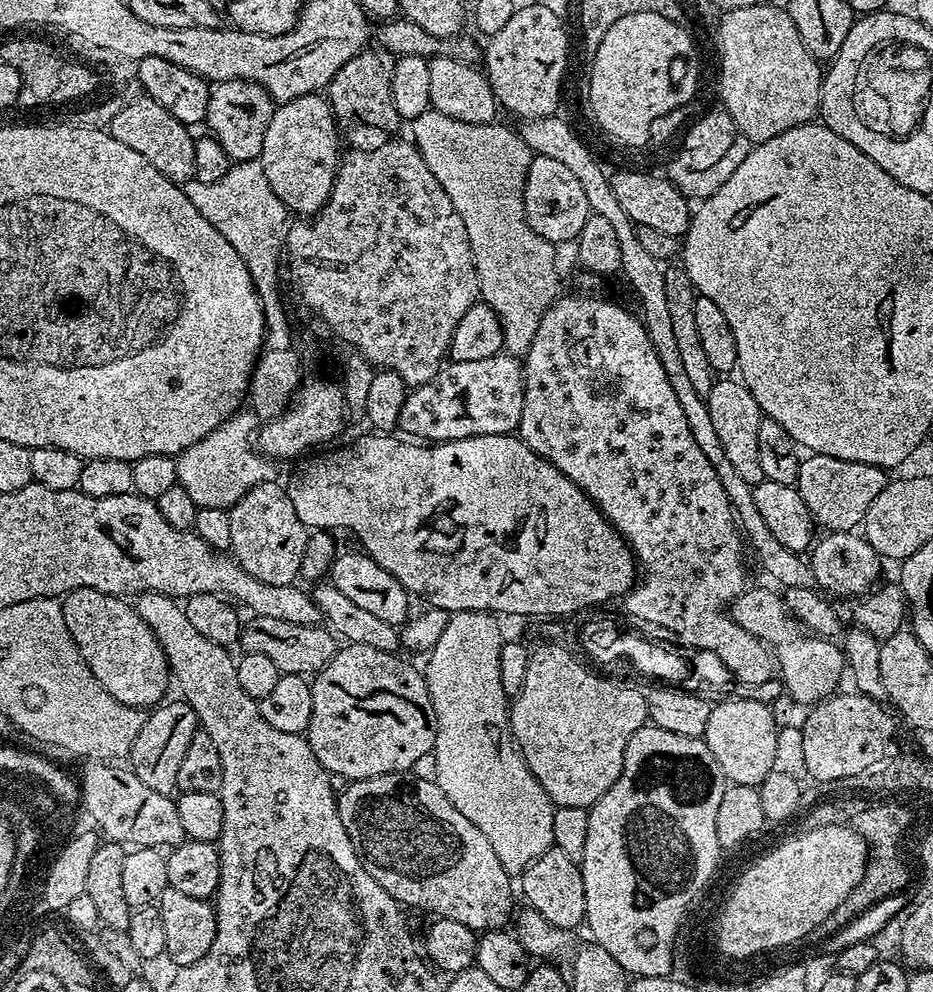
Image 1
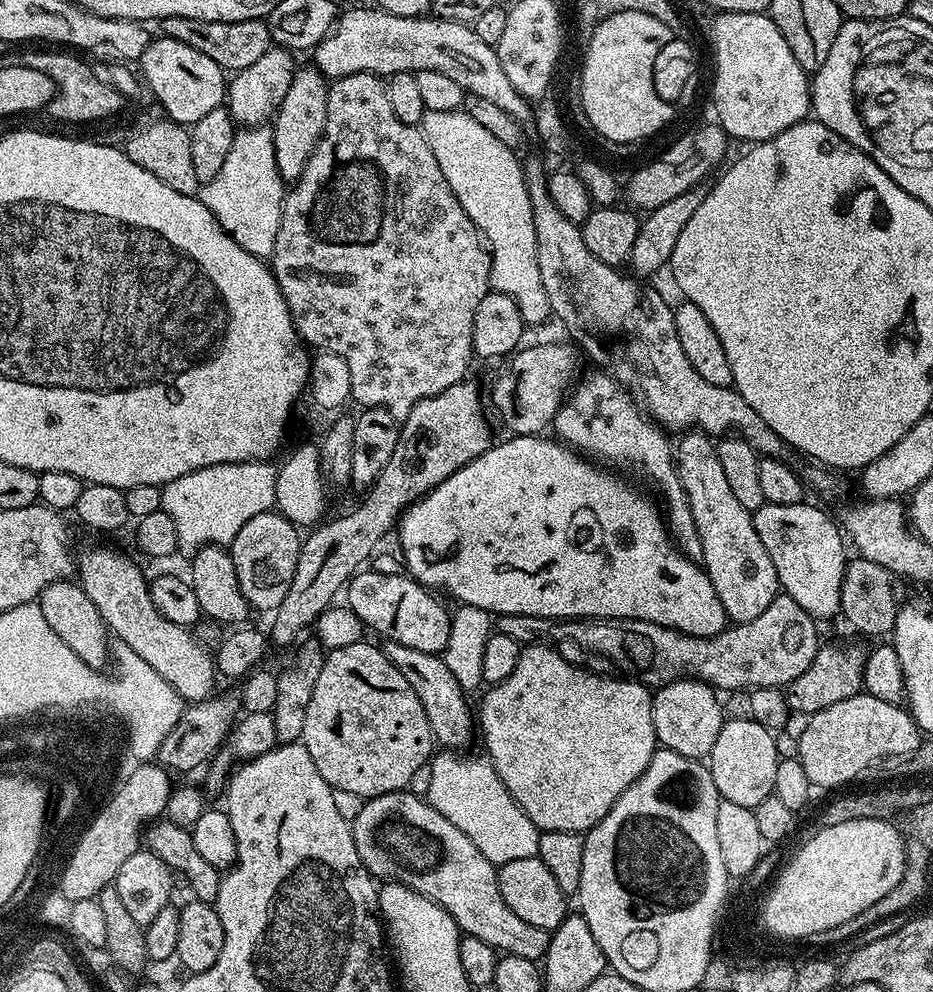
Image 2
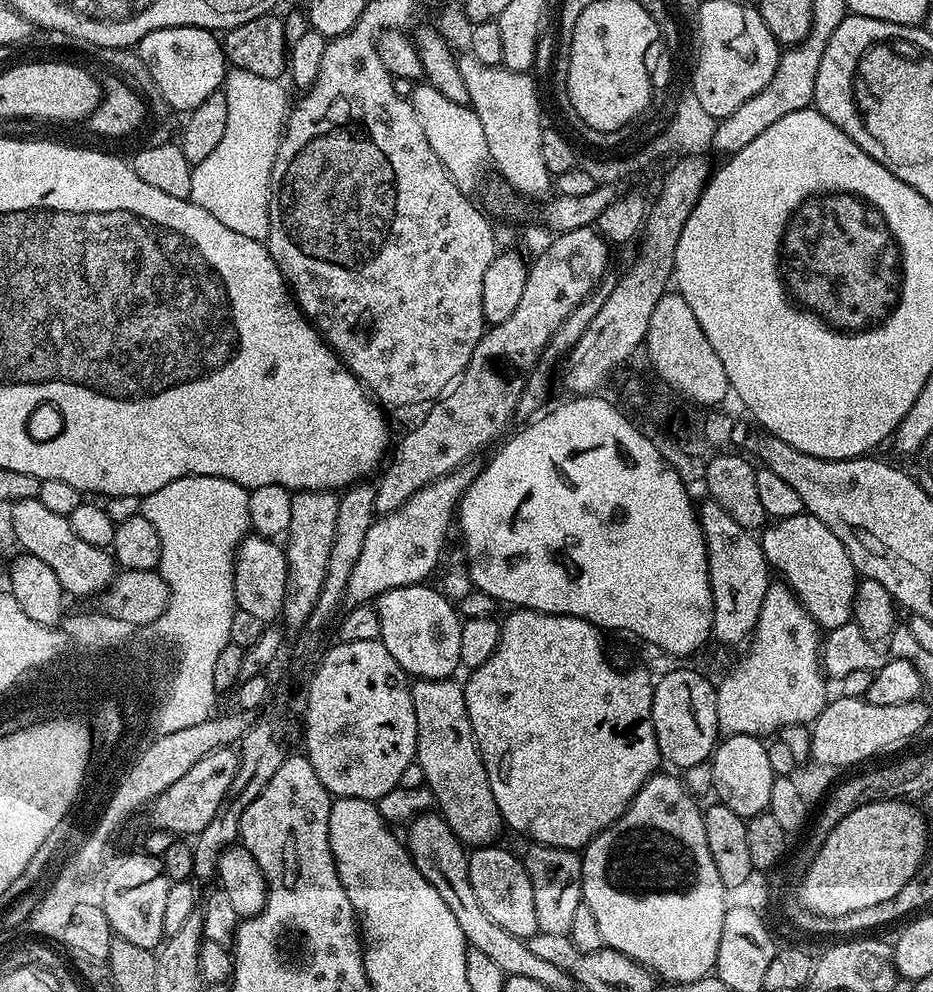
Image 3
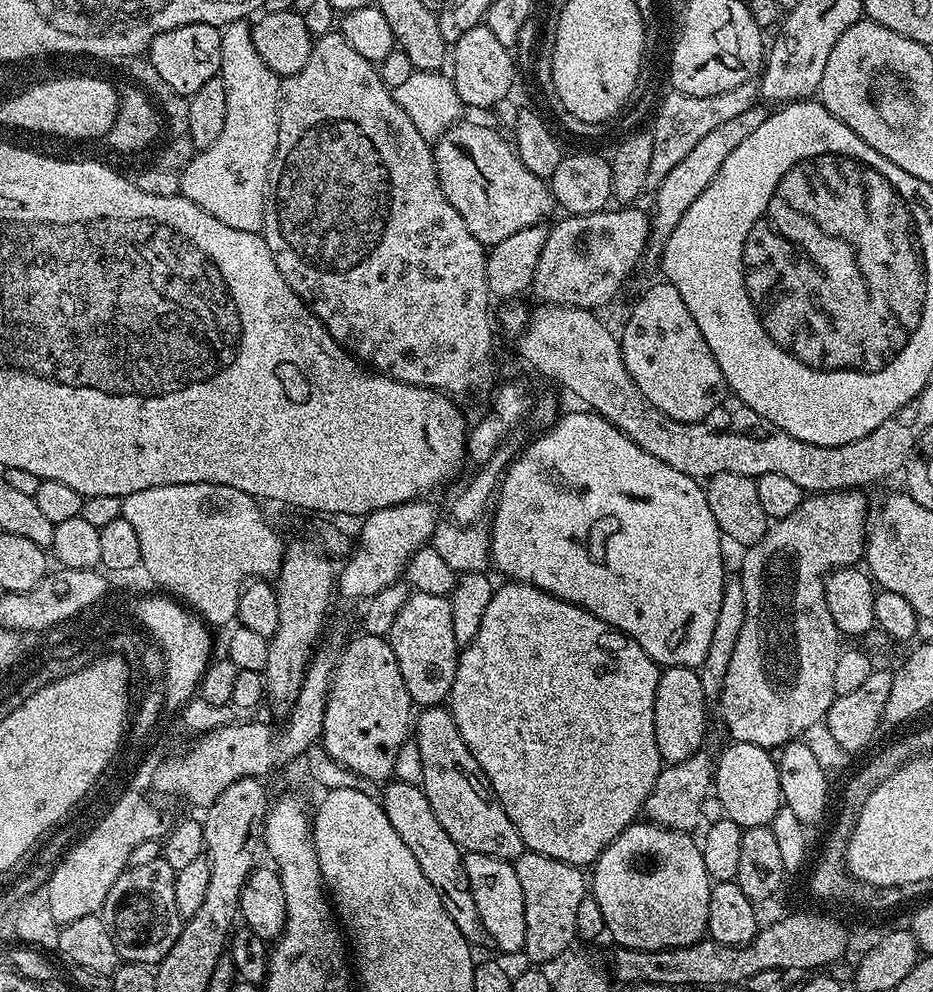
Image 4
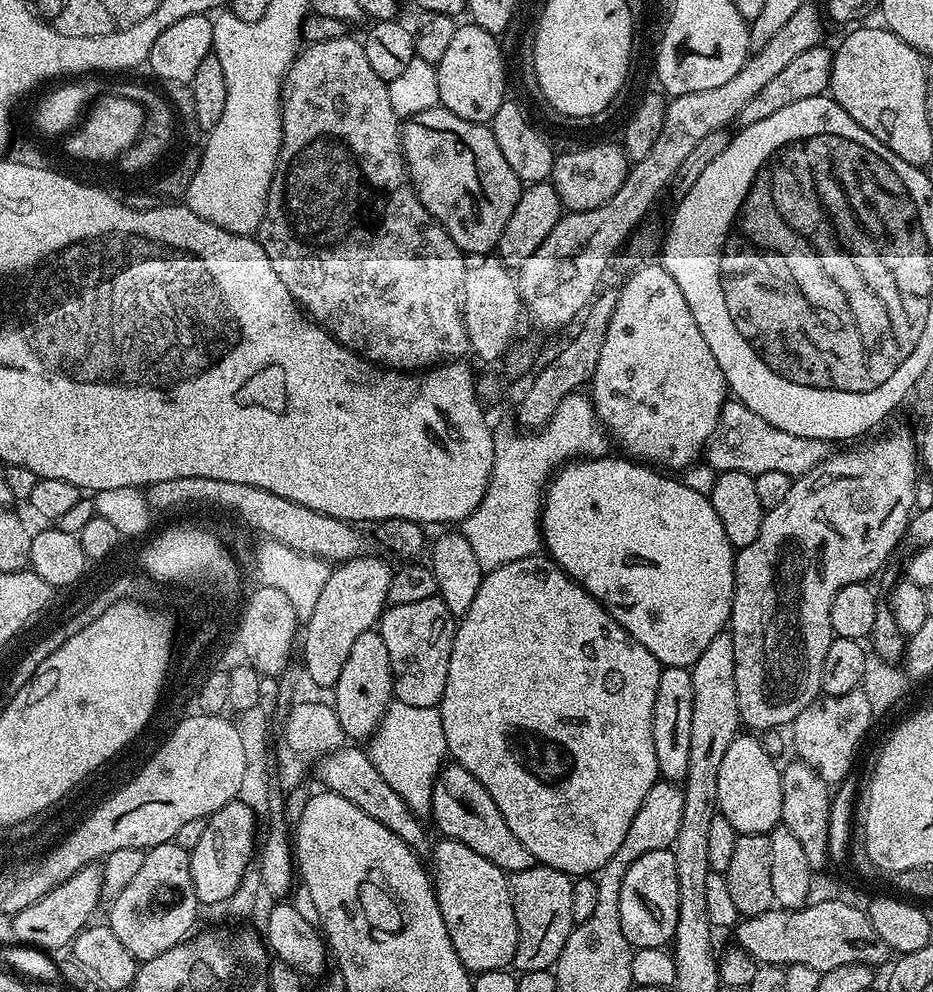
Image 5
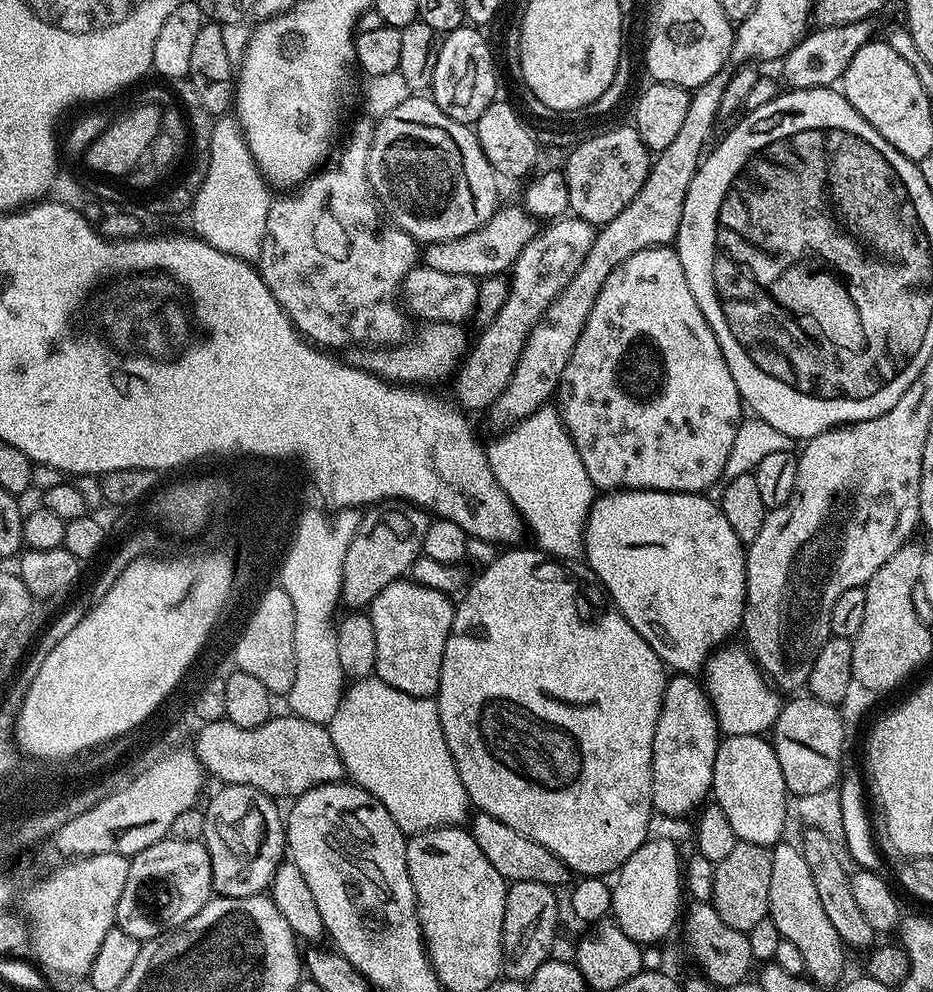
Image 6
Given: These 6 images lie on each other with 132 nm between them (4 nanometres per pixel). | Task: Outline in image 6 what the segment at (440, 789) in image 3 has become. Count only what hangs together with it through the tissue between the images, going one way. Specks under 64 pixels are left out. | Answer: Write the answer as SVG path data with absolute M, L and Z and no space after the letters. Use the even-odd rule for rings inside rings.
M476 812L470 820L470 831L474 842L478 842L478 850L486 854L490 866L502 874L505 882L542 882L554 890L559 889L559 884L569 883L570 873L562 858L546 850L546 846L518 834L518 830L510 830L506 822L498 822L498 818L485 812Z

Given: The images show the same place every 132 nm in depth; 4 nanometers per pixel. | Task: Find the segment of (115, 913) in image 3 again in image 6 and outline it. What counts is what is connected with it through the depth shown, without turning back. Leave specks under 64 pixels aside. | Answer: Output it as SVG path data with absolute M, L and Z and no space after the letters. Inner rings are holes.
M165 838L154 842L154 846L146 846L138 855L128 861L130 874L126 874L126 890L122 890L122 898L118 898L116 911L116 927L126 930L135 940L141 942L155 940L182 926L182 922L190 922L202 906L212 899L212 871L210 870L210 854L206 850L203 839L194 842Z

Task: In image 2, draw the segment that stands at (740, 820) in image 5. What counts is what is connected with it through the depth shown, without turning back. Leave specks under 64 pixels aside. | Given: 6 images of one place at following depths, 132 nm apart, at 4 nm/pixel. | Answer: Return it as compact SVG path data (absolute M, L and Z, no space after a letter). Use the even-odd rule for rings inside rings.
M751 718L725 719L710 757L714 786L718 786L721 800L755 810L758 802L775 793L774 774L778 774L780 759L776 752L776 737L766 726Z

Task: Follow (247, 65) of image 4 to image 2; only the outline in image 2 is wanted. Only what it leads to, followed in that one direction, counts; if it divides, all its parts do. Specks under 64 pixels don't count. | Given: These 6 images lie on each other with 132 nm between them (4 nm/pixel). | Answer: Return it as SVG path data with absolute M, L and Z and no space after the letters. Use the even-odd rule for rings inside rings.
M244 126L237 131L234 146L226 154L226 163L218 170L215 178L210 178L199 190L198 199L214 214L214 218L250 254L261 258L271 257L274 242L278 238L278 226L282 222L282 206L286 195L286 182L280 177L278 162L274 158L274 138L268 126Z

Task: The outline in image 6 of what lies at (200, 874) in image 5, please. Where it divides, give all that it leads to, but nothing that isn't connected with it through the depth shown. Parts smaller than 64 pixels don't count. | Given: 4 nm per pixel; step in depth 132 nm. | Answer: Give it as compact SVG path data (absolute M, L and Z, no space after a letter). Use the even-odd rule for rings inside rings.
M227 784L218 787L212 796L208 808L203 809L206 818L202 837L206 850L210 854L212 871L212 891L218 896L246 898L265 893L272 884L277 868L283 862L287 847L287 831L283 815L279 814L275 799L248 784Z

